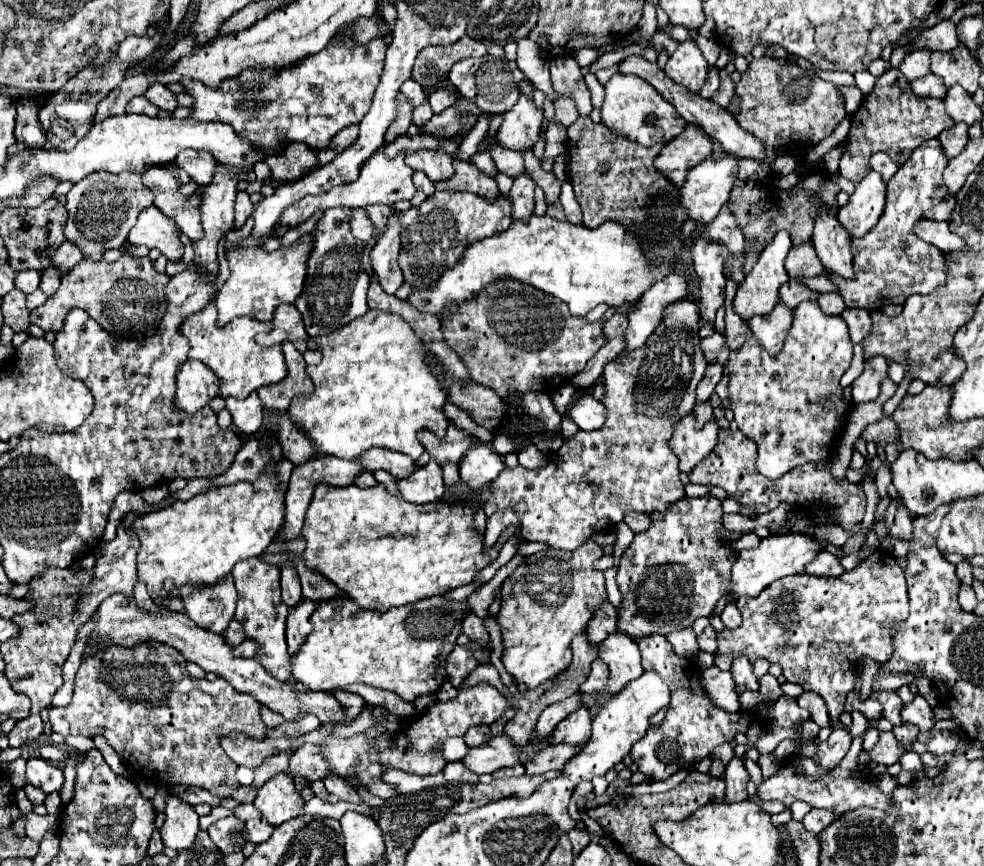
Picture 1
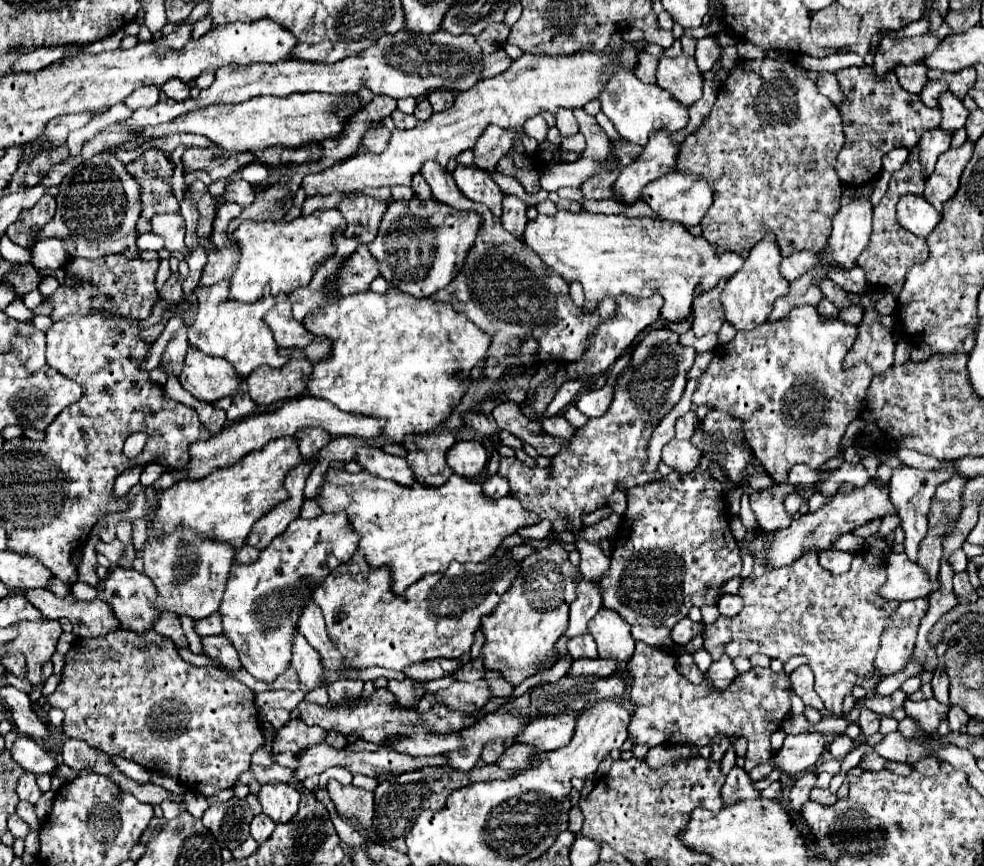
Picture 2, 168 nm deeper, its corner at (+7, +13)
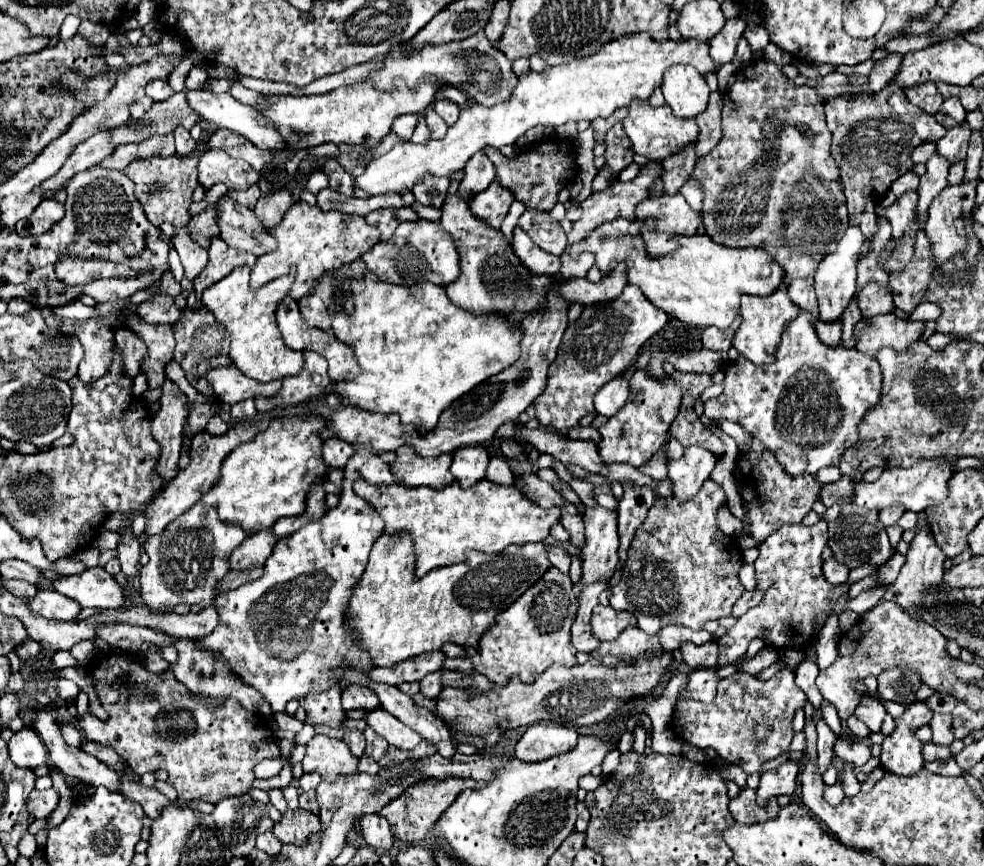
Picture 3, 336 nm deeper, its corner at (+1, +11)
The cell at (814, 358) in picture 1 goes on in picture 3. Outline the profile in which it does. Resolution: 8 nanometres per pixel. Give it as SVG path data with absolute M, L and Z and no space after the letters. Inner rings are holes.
M799 313L795 321L783 331L783 341L777 349L777 363L749 367L749 361L739 357L737 363L725 365L725 391L721 397L705 403L705 415L709 419L725 417L739 423L753 437L761 439L767 449L773 449L777 461L787 467L787 473L817 473L821 467L839 465L845 449L855 445L859 423L865 413L879 403L881 397L881 369L879 363L861 353L859 349L827 347L819 341L815 329L809 323L809 313Z

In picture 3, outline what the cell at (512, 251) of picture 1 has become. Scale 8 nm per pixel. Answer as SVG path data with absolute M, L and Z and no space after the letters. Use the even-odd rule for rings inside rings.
M623 219L611 221L607 225L601 225L587 237L587 241L581 241L579 245L571 247L571 253L595 253L595 267L607 275L617 263L627 263L627 279L633 285L639 285L645 293L645 297L659 309L663 309L669 315L675 315L677 321L685 323L687 327L719 327L729 329L733 319L739 313L739 297L741 295L759 295L767 297L775 293L783 283L783 269L771 253L765 249L731 249L717 245L707 235L691 235L691 237L677 237L681 243L675 251L667 253L661 259L651 259L645 253L645 245L641 239L641 229L651 227L653 221L647 223L627 223Z

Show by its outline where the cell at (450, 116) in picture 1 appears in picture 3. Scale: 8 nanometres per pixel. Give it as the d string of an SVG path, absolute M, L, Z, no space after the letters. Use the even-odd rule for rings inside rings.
M401 115L393 121L393 133L397 133L401 139L411 139L417 125L417 115Z

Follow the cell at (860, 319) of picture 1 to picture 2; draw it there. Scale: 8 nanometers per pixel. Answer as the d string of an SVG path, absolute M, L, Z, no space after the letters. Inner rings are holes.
M851 303L849 307L843 307L843 309L839 311L838 316L841 321L855 326L861 323L861 317L863 317L863 309L861 309L861 305L857 305L857 303Z

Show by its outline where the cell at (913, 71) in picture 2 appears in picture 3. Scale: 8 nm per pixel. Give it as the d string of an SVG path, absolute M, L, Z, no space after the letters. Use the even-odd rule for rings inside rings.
M927 83L927 85L917 85L911 89L905 89L907 99L911 101L911 105L919 107L921 111L925 111L927 115L935 115L943 103L943 97L937 93L935 83Z

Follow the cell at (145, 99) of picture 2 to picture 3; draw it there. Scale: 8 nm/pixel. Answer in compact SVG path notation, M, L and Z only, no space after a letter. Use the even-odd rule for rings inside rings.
M153 79L147 83L147 95L153 97L155 101L165 101L173 95L175 91L169 87L169 83L165 79Z

